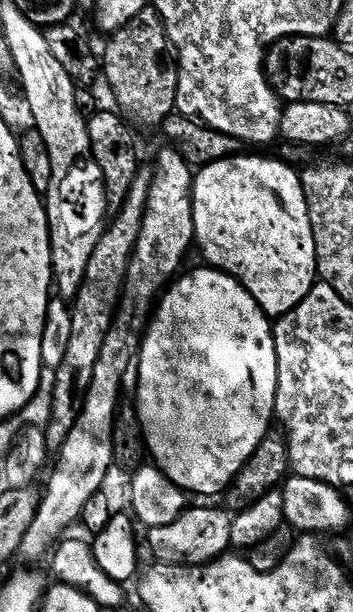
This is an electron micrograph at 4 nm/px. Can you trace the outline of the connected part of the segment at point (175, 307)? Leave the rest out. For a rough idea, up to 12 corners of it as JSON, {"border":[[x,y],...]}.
{"border":[[208,265],[135,364],[152,462],[222,494],[275,419],[273,323]]}

